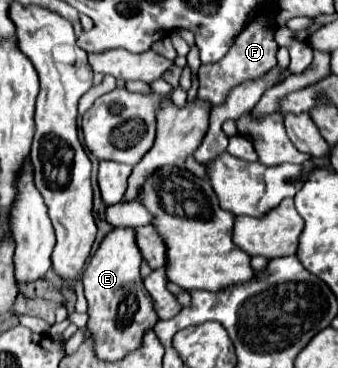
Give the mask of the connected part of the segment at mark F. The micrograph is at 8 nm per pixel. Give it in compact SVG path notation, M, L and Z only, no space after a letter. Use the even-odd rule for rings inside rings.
M266 17L252 19L242 29L242 33L236 37L234 45L230 47L230 51L220 61L200 67L200 71L198 71L198 77L200 77L198 97L204 101L208 99L212 105L224 103L224 99L232 87L236 87L238 83L242 83L246 79L262 77L266 71L270 71L276 65L276 49L278 49L278 45L274 41L274 25L270 25Z

